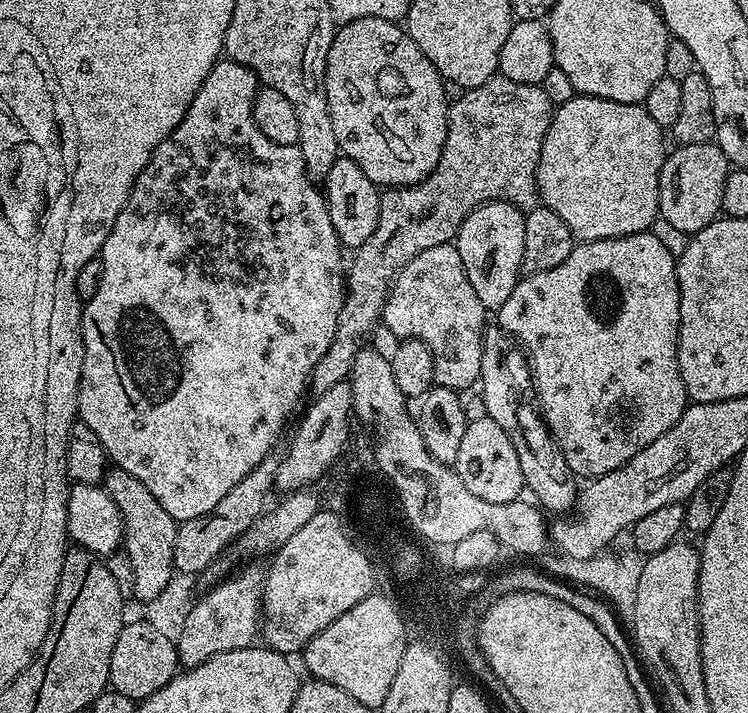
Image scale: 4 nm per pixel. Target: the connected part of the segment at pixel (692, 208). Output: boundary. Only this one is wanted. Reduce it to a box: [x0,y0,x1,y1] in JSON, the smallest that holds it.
[659,144,730,234]

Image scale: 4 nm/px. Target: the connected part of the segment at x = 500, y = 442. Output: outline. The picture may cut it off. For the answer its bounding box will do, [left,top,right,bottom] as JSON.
[454,415,525,502]

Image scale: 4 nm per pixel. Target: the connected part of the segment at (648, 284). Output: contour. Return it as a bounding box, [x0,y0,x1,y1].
[498,230,690,478]

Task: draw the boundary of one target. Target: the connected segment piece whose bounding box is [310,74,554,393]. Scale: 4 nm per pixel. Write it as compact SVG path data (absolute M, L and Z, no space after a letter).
M501 74L482 82L482 86L461 91L459 95L457 100L455 97L451 101L448 109L446 142L442 146L442 158L438 158L438 166L434 166L432 173L421 184L413 184L411 188L387 189L380 198L378 226L374 226L374 234L370 234L370 238L366 238L366 242L362 242L362 246L351 253L352 264L350 260L346 268L344 305L338 314L334 338L312 371L310 388L313 393L330 390L330 386L349 379L352 357L367 341L364 339L375 330L376 324L378 328L381 323L388 292L410 258L422 254L422 250L430 250L430 246L442 246L455 241L462 222L482 204L513 204L521 210L537 207L536 171L542 154L542 142L546 138L546 130L550 130L552 125L554 111L550 98L546 98L539 84L512 82Z

